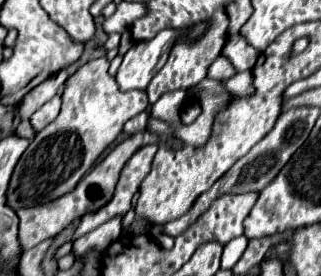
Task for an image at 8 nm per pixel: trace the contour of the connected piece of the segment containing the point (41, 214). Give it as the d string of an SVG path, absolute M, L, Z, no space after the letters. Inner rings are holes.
M149 130L137 132L131 138L127 138L125 142L121 142L119 146L115 146L87 176L83 176L83 180L77 184L77 188L71 194L65 194L57 200L51 200L47 204L39 204L39 206L31 206L31 208L19 208L19 242L23 246L23 250L37 246L39 242L57 236L63 228L67 228L73 220L89 214L89 212L97 212L103 204L107 204L107 200L111 200L113 192L115 192L115 184L119 180L119 172L125 166L125 162L133 156L135 150L139 150L141 146L147 144L159 144L161 136Z

